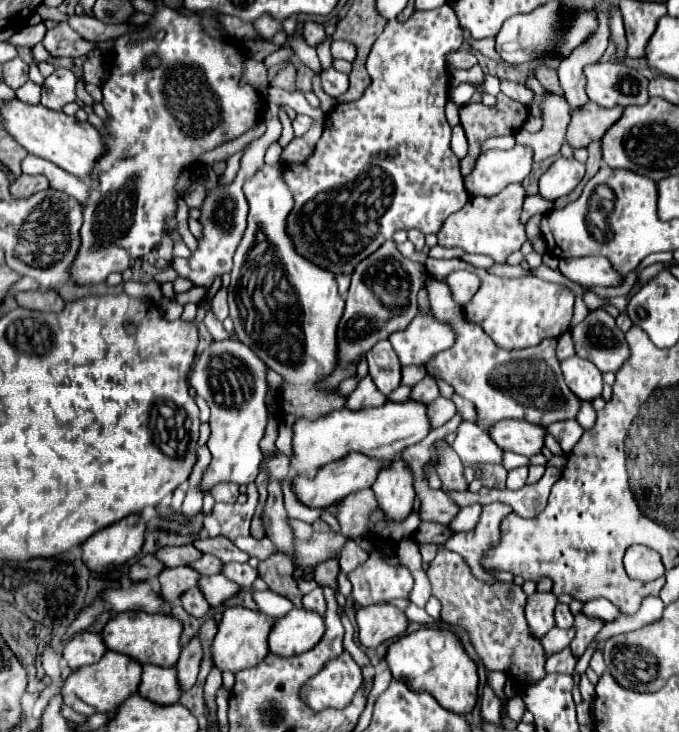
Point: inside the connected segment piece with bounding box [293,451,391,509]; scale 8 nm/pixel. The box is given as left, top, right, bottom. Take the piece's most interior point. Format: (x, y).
(356, 471)

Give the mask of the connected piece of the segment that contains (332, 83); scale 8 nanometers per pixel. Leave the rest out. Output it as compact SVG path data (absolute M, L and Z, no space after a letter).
M329 67L329 69L321 71L321 83L323 83L325 93L329 93L331 97L339 97L347 91L349 77L345 73L339 73L333 67Z

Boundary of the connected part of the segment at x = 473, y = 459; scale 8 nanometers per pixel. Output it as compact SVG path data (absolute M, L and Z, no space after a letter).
M461 421L457 427L457 437L453 449L461 457L463 465L469 463L501 463L503 451L493 443L489 433L481 431L473 421Z

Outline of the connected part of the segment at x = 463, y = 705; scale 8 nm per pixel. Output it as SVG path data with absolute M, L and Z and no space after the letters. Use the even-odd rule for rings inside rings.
M419 629L391 643L385 661L395 679L405 679L405 683L417 687L417 691L429 691L441 707L449 707L449 711L459 715L465 715L475 707L479 685L477 665L465 653L455 633L447 629Z

